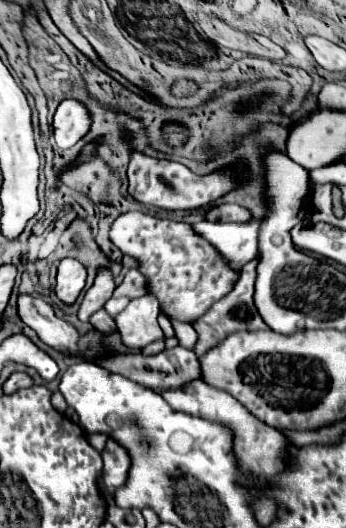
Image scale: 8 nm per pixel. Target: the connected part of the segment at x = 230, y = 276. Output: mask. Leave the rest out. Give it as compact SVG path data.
M129 211L115 219L109 235L123 253L137 259L137 269L149 283L149 295L155 295L161 303L161 311L175 321L193 323L207 313L215 301L225 297L241 277L241 271L233 269L227 259L185 221L157 219L141 211Z

